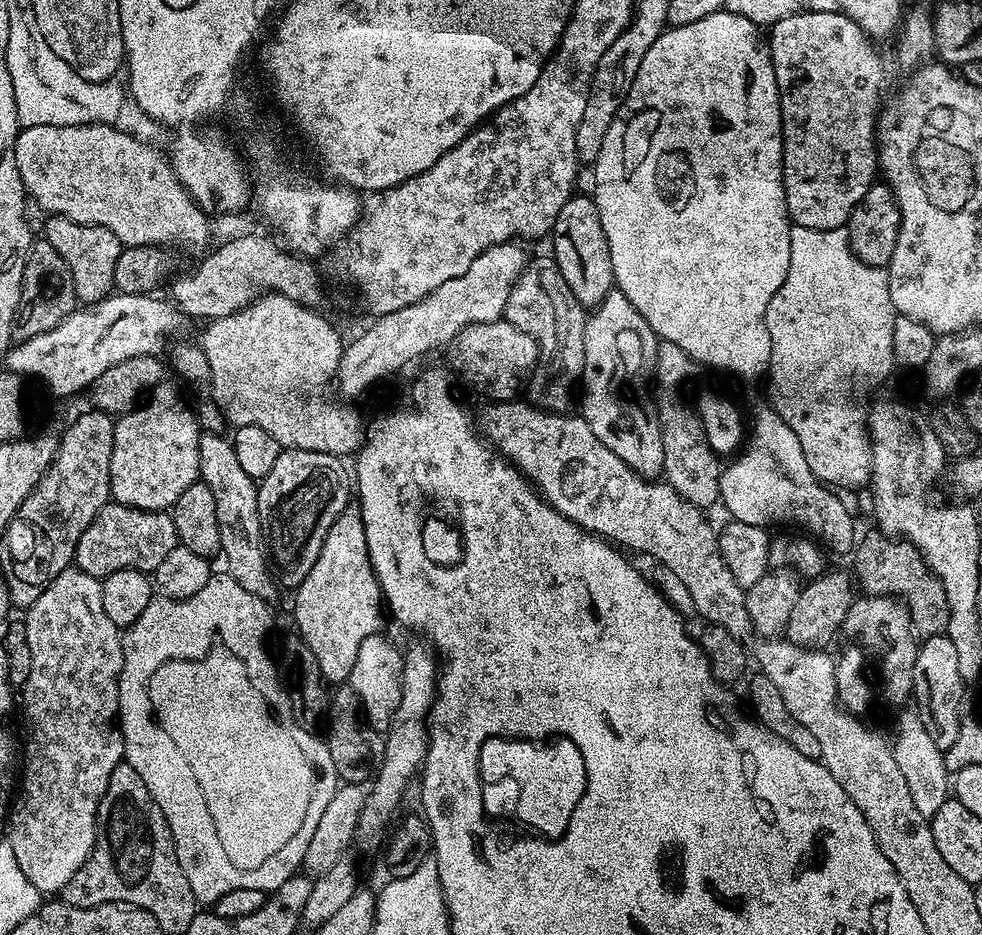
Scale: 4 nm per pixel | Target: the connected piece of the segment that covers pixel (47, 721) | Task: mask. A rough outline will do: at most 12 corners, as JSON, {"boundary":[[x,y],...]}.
{"boundary":[[70,566],[27,609],[6,838],[59,893],[124,760],[121,629]]}

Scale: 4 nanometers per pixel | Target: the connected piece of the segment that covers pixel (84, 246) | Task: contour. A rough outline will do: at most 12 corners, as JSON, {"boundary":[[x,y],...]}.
{"boundary":[[47,217],[43,239],[65,259],[77,301],[113,291],[121,242],[106,226]]}

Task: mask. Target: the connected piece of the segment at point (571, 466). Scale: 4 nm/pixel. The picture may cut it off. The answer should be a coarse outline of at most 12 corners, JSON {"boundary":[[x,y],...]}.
{"boundary":[[487,405],[488,443],[563,516],[674,570],[747,641],[707,515],[583,416]]}

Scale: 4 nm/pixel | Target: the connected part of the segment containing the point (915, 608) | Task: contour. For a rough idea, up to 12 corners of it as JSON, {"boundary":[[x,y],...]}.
{"boundary":[[872,530],[854,580],[903,598],[921,637],[950,626],[944,583],[908,540]]}

